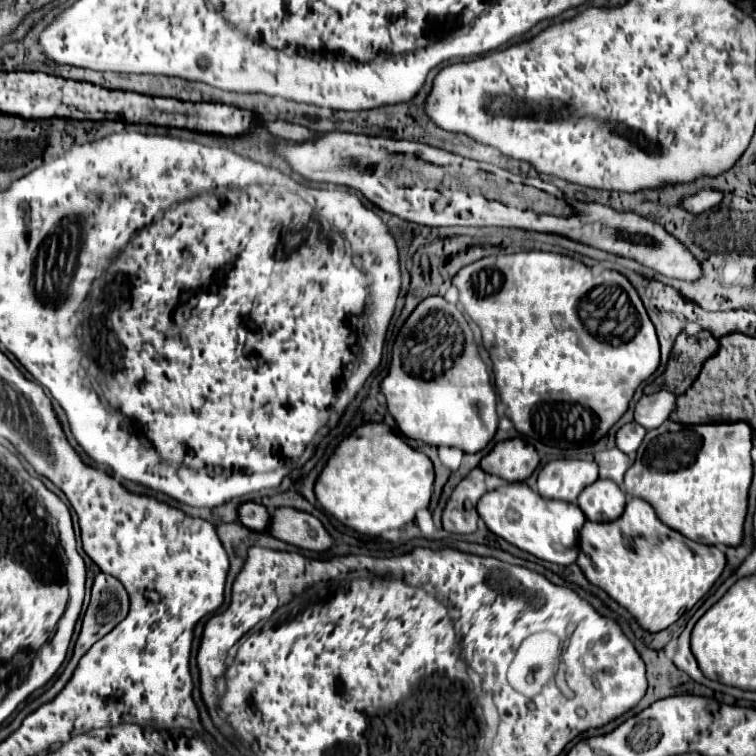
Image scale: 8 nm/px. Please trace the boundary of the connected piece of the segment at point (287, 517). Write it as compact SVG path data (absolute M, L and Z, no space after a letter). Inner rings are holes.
M277 507L271 513L267 533L309 551L327 551L333 545L331 535L325 531L317 517L291 507Z

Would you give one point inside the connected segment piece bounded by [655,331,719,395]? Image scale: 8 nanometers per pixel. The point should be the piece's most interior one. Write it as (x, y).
(690, 351)

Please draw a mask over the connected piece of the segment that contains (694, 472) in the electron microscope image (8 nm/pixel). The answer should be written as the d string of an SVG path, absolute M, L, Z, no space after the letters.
M671 419L653 431L647 431L635 461L625 475L625 493L639 497L653 505L659 521L683 537L703 545L737 547L743 539L743 523L747 515L747 493L753 477L751 463L751 427L743 421L737 423L705 423L681 425Z

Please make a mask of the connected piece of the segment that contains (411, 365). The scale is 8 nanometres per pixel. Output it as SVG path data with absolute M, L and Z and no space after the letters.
M443 297L423 299L399 329L387 377L381 381L381 393L387 399L387 411L399 431L409 439L421 439L427 445L457 447L465 453L477 453L487 447L497 431L497 397L489 385L487 365L479 357L473 333L461 311Z

